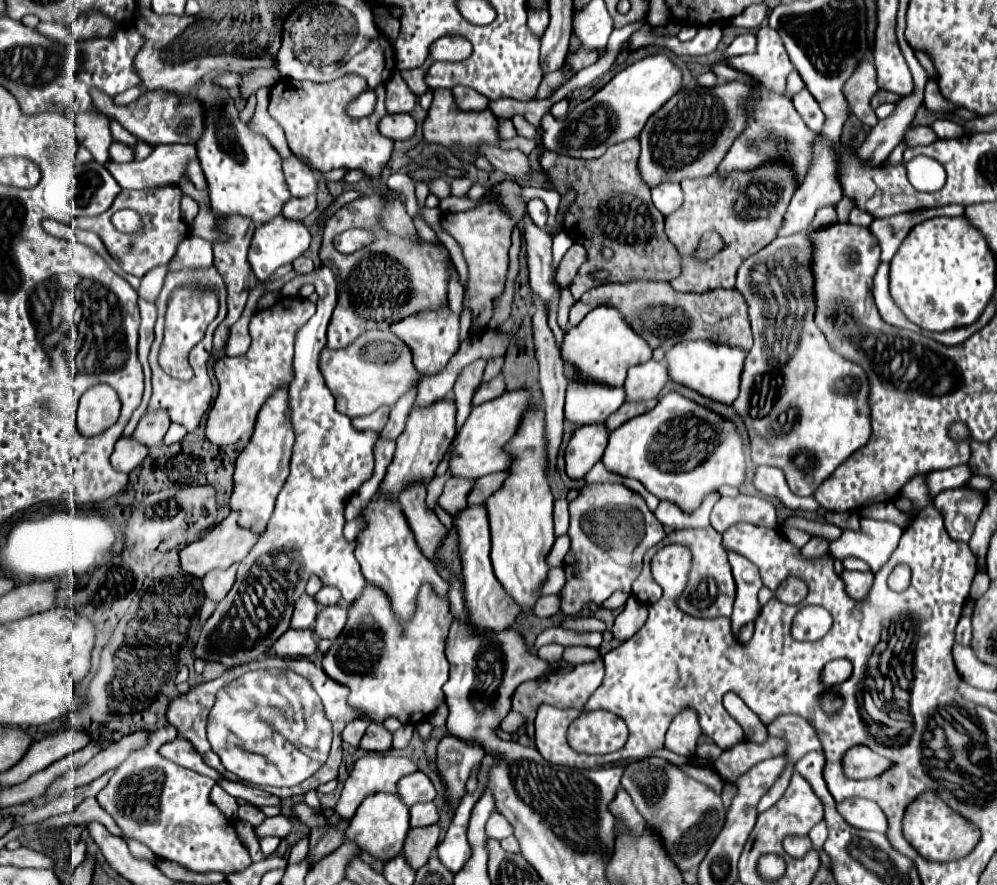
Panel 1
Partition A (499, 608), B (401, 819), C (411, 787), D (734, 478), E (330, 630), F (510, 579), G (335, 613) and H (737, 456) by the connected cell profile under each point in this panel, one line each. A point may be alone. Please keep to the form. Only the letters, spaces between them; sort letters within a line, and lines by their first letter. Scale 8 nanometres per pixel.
A
B
C
D H
E G
F

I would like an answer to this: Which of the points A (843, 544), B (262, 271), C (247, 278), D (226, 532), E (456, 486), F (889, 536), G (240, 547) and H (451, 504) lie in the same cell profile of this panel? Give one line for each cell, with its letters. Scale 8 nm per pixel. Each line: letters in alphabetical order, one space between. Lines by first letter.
A F
B
C
D G
E H

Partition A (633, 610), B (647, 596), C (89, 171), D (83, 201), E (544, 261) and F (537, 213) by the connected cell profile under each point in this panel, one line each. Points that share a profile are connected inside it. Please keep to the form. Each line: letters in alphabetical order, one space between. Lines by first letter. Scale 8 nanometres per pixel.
A
B
C D
E
F

